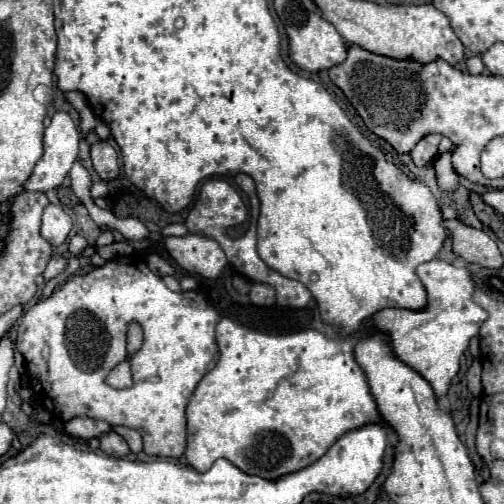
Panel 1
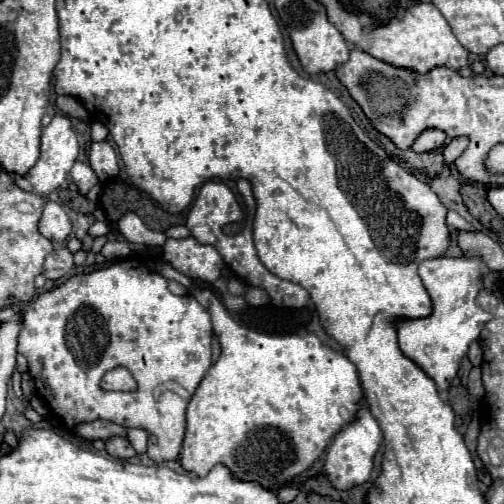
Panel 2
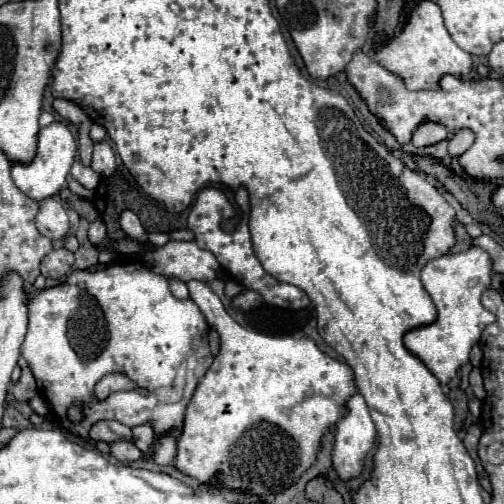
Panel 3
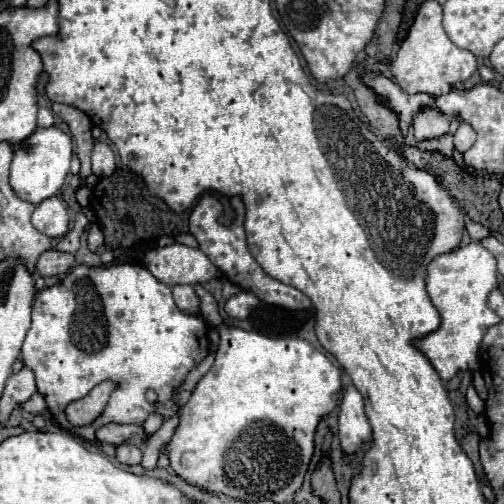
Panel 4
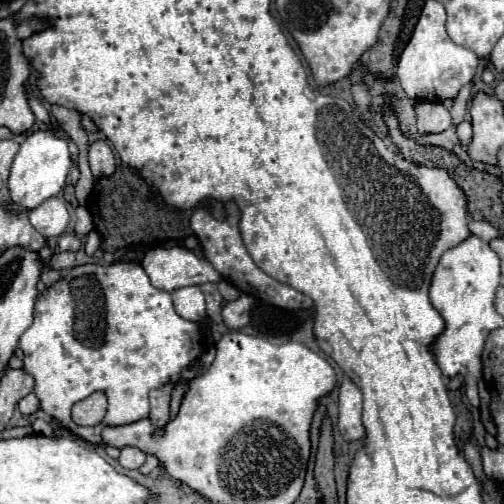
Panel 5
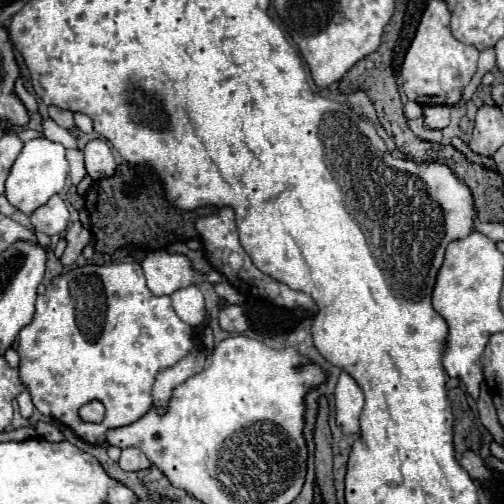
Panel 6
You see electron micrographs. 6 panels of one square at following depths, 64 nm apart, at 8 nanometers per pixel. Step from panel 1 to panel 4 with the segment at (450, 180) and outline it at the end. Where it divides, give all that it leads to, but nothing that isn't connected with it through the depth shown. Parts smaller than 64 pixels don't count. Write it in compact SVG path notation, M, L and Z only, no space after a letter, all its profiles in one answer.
M460 126L454 134L454 150L466 152L474 144L474 130L470 126Z

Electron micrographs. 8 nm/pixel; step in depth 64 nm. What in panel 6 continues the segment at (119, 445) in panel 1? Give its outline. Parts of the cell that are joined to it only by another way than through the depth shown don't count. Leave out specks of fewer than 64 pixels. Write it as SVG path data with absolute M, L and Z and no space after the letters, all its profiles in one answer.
M124 448L118 464L122 470L132 470L132 472L150 468L150 460L146 458L146 454L140 448Z

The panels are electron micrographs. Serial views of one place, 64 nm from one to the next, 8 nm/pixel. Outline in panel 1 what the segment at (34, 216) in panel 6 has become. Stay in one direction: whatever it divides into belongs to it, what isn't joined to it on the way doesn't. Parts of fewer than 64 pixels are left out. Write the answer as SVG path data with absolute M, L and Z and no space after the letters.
M48 204L42 214L42 228L40 228L42 238L48 240L52 246L60 246L68 238L70 230L72 230L70 216L60 206Z

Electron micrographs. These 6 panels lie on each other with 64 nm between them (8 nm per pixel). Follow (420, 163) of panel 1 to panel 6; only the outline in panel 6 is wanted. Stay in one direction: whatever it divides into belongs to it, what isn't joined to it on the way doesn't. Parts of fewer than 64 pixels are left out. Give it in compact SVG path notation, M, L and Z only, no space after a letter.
M422 106L424 110L424 126L442 130L450 122L450 106Z

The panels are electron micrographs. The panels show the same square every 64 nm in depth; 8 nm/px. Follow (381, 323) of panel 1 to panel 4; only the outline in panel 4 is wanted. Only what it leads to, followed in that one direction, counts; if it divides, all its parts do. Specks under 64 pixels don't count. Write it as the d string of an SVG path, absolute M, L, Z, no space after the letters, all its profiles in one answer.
M470 242L456 252L452 250L448 254L440 254L436 256L436 260L432 260L432 264L428 264L426 290L436 310L440 312L440 326L422 338L416 338L414 346L430 360L444 382L458 372L478 368L478 348L482 336L490 326L500 322L496 312L486 304L490 290L494 290L496 286L496 258L480 242Z

